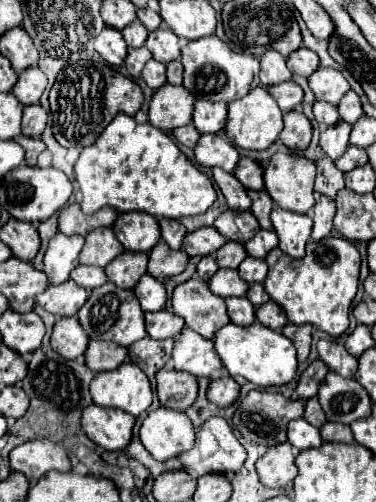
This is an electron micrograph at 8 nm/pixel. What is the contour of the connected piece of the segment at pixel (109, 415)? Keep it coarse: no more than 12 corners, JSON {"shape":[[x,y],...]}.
{"shape":[[89,404],[81,428],[97,446],[123,450],[135,418]]}

